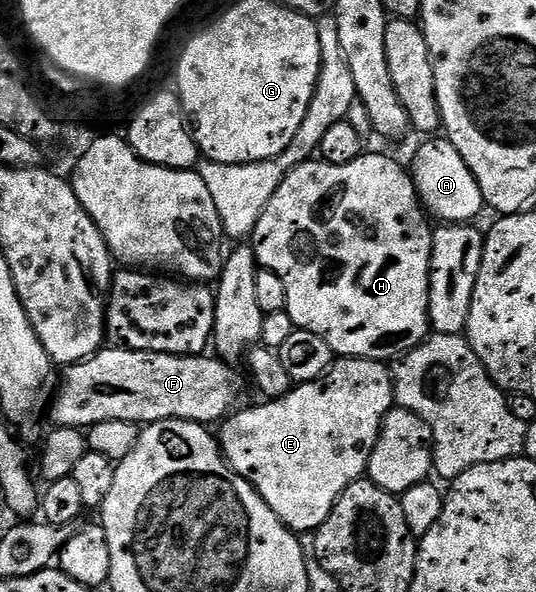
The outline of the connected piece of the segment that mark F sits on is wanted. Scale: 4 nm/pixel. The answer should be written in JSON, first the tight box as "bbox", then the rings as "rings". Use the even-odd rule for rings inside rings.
{"bbox":[52,348,236,428],"rings":[[[104,348],[100,353],[67,367],[63,371],[64,383],[52,402],[52,418],[56,426],[74,426],[87,428],[94,424],[102,424],[106,420],[122,420],[147,424],[177,418],[212,424],[219,423],[229,417],[233,409],[232,401],[236,398],[236,386],[232,383],[232,374],[219,357],[197,356],[187,358],[177,354],[155,354],[141,350],[126,350],[123,348]]]}

